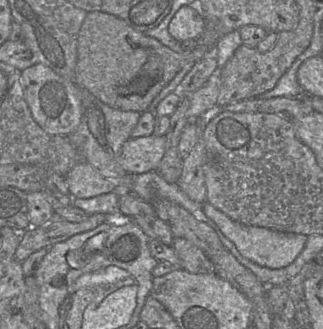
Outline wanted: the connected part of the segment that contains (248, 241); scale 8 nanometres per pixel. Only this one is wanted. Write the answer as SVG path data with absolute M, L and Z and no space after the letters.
M208 202L202 204L202 210L237 248L246 259L270 269L279 269L290 265L304 248L307 236L303 234L281 232L273 229L244 225L234 221Z

